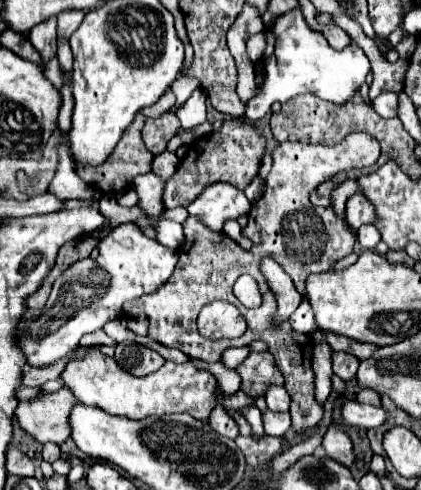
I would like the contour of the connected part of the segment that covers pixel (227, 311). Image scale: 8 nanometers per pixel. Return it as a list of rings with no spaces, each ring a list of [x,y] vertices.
[[[229,302],[207,304],[197,319],[199,333],[209,340],[237,338],[245,332],[247,324],[237,306]]]

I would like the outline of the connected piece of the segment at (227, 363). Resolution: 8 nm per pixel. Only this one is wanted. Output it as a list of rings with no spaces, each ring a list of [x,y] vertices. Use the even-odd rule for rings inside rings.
[[[227,348],[221,356],[221,362],[225,368],[235,368],[247,358],[247,354],[249,354],[249,348]]]

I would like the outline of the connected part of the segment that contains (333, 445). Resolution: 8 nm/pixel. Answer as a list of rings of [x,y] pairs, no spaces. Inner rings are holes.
[[[331,426],[327,430],[327,434],[323,436],[323,442],[321,442],[321,448],[325,450],[325,454],[337,462],[341,462],[343,466],[351,466],[353,462],[353,448],[351,448],[351,440],[349,436],[337,428],[337,426]]]

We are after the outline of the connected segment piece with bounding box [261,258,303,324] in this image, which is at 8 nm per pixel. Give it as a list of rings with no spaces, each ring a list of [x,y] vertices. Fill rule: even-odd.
[[[265,258],[265,262],[261,262],[261,274],[265,274],[265,280],[269,282],[269,288],[273,290],[277,306],[279,306],[275,314],[275,322],[279,324],[283,320],[289,320],[289,316],[297,310],[297,306],[303,300],[297,288],[293,286],[293,280],[271,258]]]

